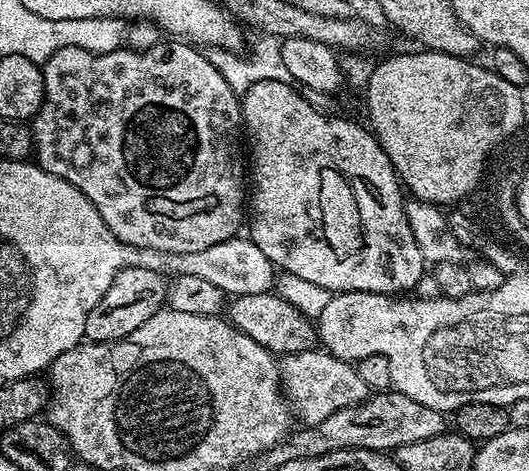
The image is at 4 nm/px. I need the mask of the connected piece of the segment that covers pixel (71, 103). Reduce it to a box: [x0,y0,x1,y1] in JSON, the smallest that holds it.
[29,39,245,253]

